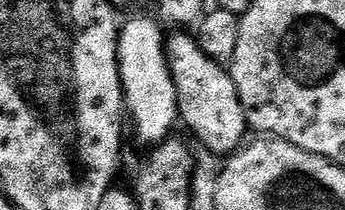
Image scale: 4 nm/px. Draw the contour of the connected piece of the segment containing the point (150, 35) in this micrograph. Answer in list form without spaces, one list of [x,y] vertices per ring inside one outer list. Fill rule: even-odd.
[[[132,17],[128,22],[123,22],[118,33],[116,58],[120,61],[120,82],[124,84],[124,108],[127,116],[132,116],[136,124],[136,137],[147,147],[161,145],[173,136],[172,128],[178,125],[179,111],[178,91],[175,90],[171,68],[168,66],[168,56],[165,53],[166,33],[160,30],[160,25],[152,17]]]

